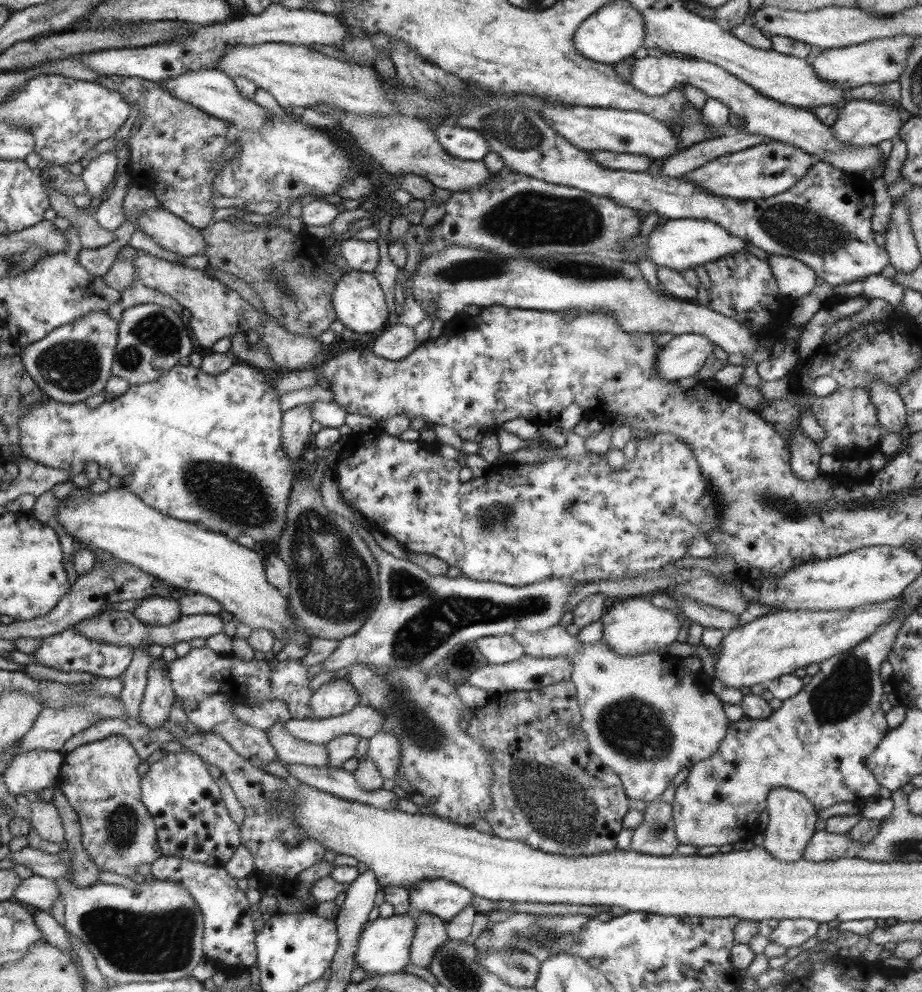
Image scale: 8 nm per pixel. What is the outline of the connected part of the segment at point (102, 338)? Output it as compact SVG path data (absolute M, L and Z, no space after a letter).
M89 312L89 316L83 316L73 324L55 328L37 344L25 346L21 350L21 360L25 372L37 382L45 398L63 404L77 404L103 388L109 378L109 366L113 366L117 340L119 322L111 320L107 312Z

